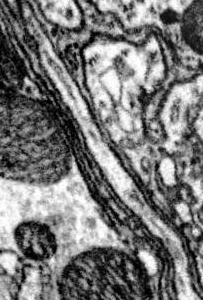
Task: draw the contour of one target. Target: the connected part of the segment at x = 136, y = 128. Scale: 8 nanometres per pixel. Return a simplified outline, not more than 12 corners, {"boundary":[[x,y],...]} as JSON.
{"boundary":[[94,33],[86,87],[110,139],[150,177],[142,99],[166,65],[160,43]]}

